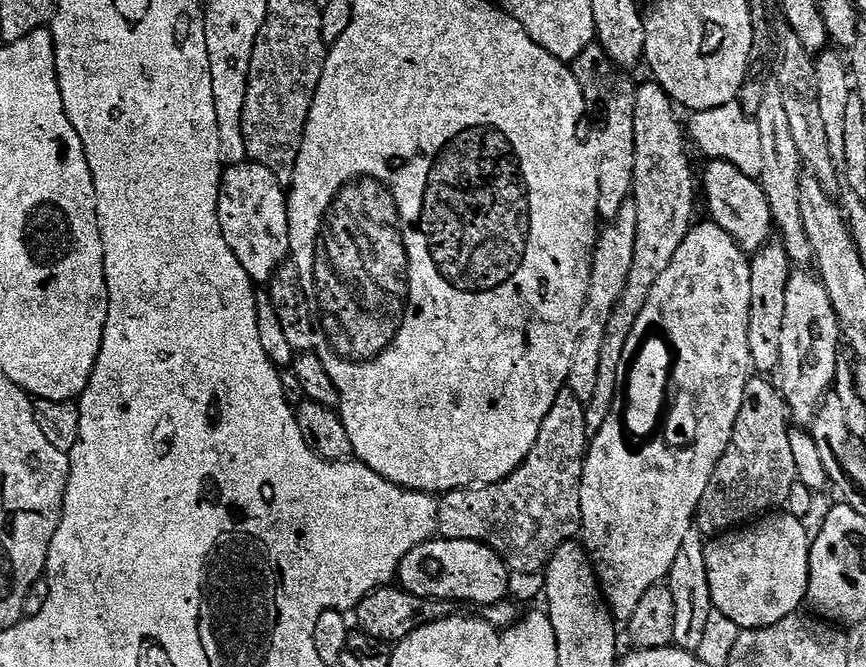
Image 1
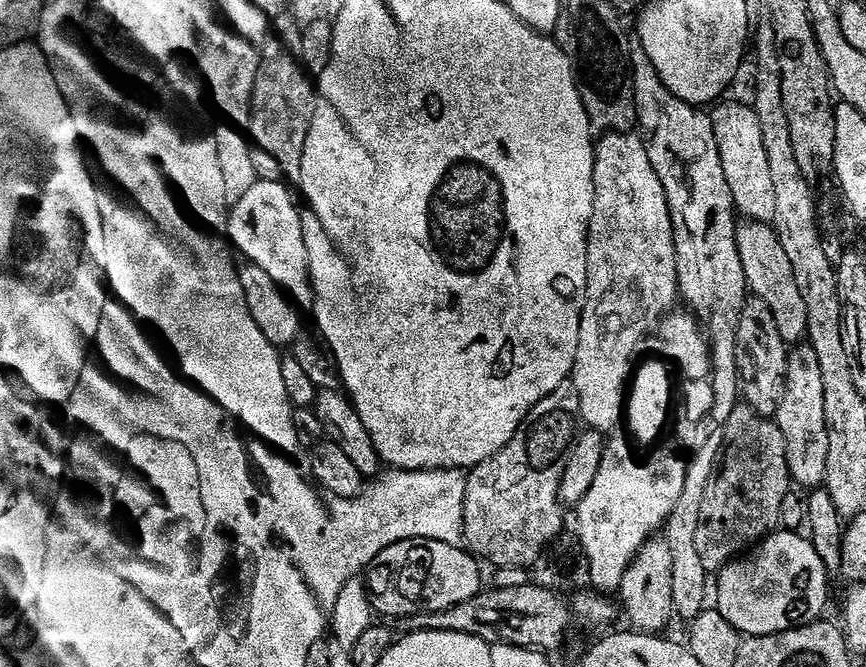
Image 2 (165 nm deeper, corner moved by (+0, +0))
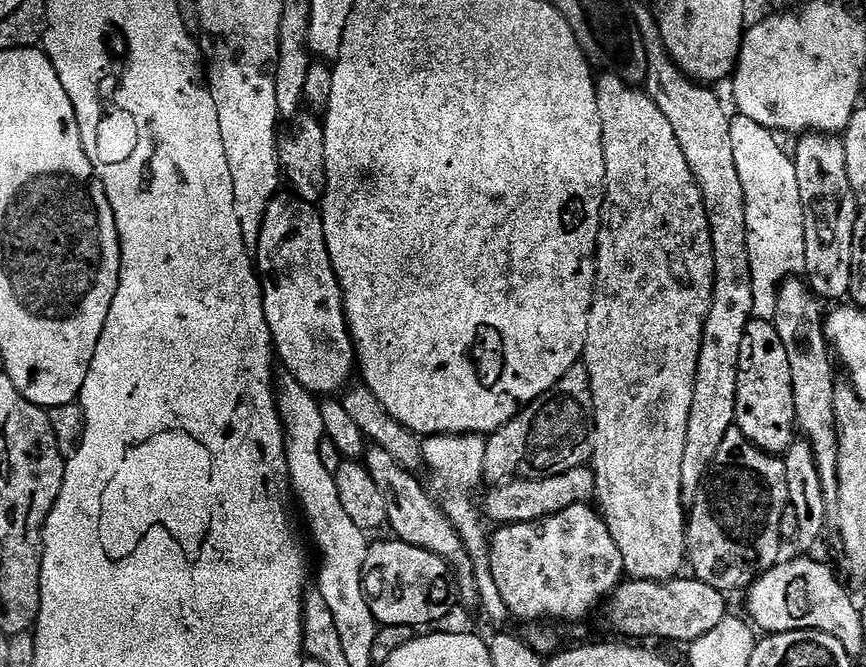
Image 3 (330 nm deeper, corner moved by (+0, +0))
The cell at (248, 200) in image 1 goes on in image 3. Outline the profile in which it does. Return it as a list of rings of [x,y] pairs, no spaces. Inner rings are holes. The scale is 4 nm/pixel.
[[[278,194],[270,202],[260,241],[254,249],[254,264],[264,290],[266,322],[275,355],[287,372],[307,392],[336,394],[353,379],[352,372],[354,376],[357,367],[356,348],[348,333],[348,319],[340,295],[340,280],[330,262],[319,211],[294,194],[284,195]]]

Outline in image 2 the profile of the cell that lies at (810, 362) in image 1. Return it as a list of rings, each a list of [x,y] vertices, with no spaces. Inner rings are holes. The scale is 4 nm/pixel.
[[[808,342],[791,349],[784,397],[774,419],[786,438],[786,458],[792,484],[801,489],[806,488],[804,490],[819,489],[826,474],[826,454],[830,454],[830,438],[826,426],[826,389],[822,386],[822,366],[818,362],[818,354]]]

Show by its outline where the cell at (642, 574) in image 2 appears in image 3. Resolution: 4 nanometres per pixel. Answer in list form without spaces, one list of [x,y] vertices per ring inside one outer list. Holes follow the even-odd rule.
[[[604,74],[596,80],[596,101],[602,118],[604,135],[604,179],[606,191],[604,205],[600,211],[600,233],[596,243],[596,286],[595,299],[588,315],[588,329],[584,343],[582,367],[588,373],[592,391],[592,418],[594,421],[594,450],[590,467],[596,476],[596,500],[606,526],[622,554],[624,571],[634,580],[674,580],[685,571],[688,555],[688,534],[686,531],[686,494],[682,490],[682,454],[686,450],[686,426],[690,422],[690,402],[693,398],[694,378],[698,370],[698,354],[704,333],[704,323],[708,317],[712,290],[714,288],[714,246],[710,238],[710,222],[706,214],[704,199],[696,184],[696,176],[682,154],[682,146],[666,122],[666,114],[649,98],[647,91],[629,86],[622,77]]]

